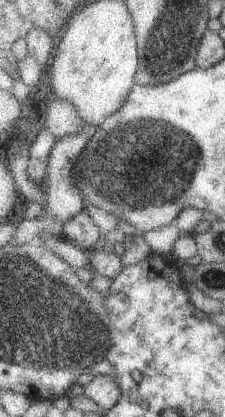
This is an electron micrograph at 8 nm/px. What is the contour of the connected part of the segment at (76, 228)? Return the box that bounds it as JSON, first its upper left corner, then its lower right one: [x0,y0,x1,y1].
[62,211,103,251]

